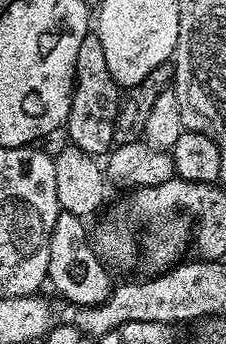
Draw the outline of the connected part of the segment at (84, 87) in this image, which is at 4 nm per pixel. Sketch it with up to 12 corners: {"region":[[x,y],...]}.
{"region":[[79,38],[66,140],[106,154],[121,93],[101,39]]}

